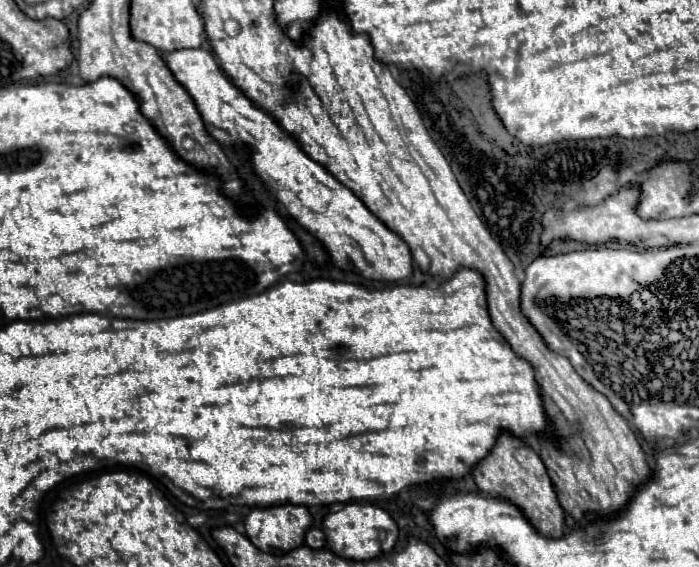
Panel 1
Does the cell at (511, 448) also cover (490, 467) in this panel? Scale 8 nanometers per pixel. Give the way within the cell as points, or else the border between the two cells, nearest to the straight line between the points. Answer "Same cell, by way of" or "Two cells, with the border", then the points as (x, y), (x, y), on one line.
Same cell, by way of (498, 454)

